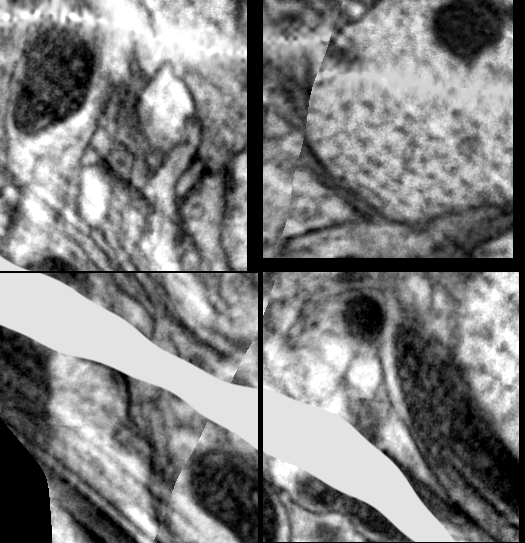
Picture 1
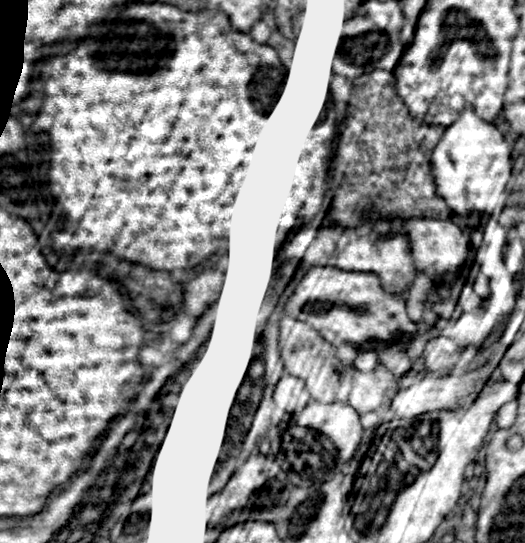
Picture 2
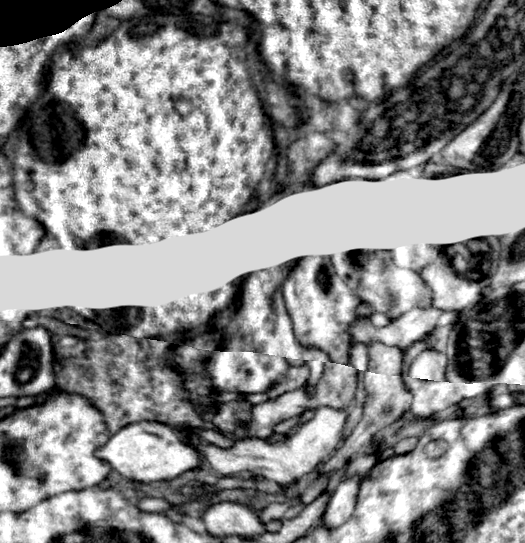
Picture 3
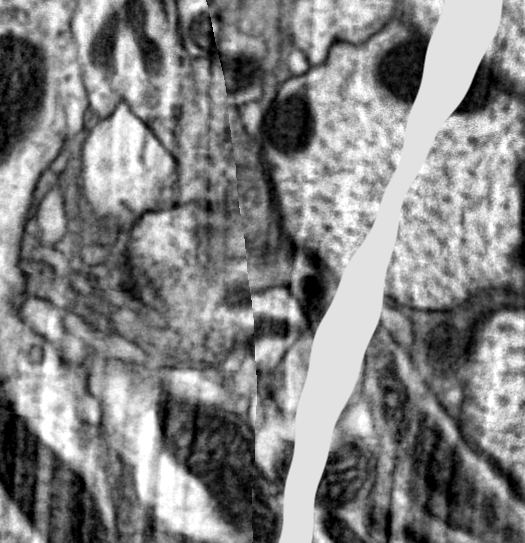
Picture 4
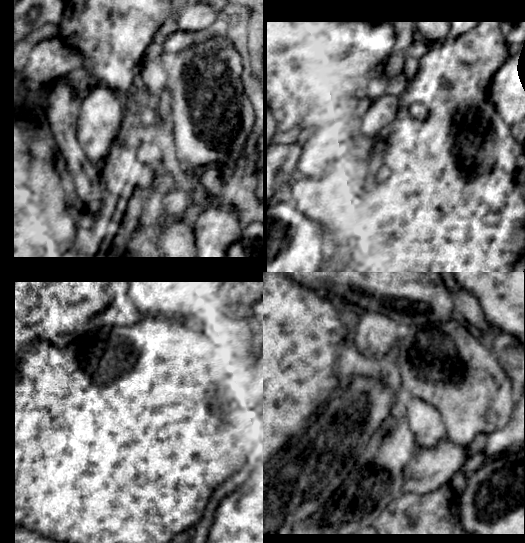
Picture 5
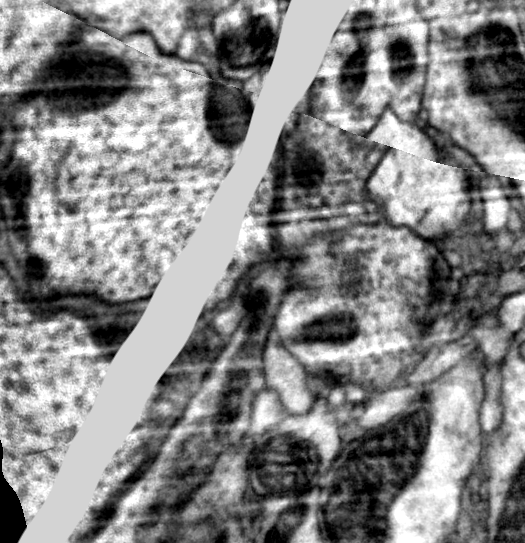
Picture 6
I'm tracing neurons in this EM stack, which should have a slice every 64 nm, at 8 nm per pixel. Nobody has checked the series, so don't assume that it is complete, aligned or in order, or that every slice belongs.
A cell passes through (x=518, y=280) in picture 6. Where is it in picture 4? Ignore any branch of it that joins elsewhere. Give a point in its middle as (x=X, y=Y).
(x=50, y=289)

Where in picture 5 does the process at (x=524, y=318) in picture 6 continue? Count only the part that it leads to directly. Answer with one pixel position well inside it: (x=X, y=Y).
(x=384, y=111)

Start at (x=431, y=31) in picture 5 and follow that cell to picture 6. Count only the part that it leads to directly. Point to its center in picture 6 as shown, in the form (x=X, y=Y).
(x=497, y=204)

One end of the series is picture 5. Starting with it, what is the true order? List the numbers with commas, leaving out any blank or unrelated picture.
5, 1, 3, 2, 4, 6

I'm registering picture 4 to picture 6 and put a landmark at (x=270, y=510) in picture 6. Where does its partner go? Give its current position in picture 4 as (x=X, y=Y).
(x=355, y=516)

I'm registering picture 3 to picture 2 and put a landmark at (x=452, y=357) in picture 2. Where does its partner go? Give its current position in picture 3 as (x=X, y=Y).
(x=344, y=405)

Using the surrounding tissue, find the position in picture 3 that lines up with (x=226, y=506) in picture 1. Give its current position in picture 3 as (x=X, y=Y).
(x=501, y=343)

